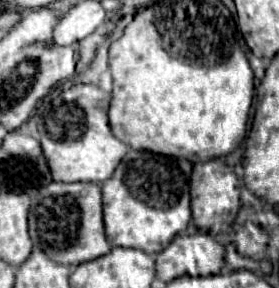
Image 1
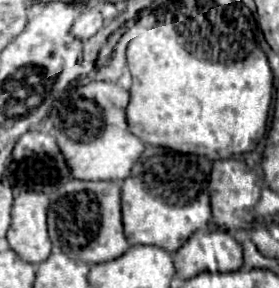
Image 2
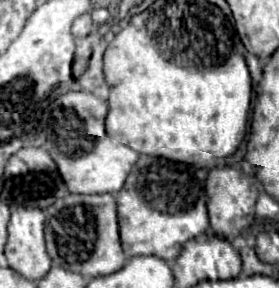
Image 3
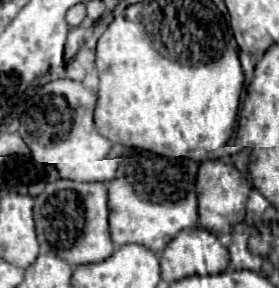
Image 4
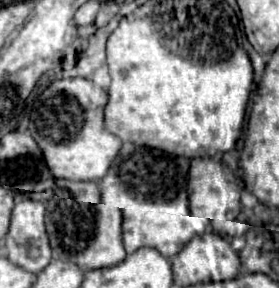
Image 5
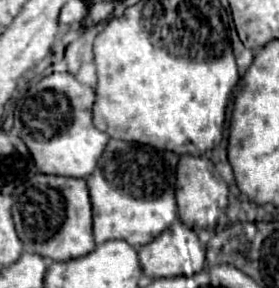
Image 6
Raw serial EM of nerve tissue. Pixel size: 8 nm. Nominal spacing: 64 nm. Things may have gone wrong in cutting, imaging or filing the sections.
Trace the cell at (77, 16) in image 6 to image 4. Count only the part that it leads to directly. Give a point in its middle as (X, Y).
(75, 17)

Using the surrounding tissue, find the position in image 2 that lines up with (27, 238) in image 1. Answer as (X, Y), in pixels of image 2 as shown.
(47, 237)

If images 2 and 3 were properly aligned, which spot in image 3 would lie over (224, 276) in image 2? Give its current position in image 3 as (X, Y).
(225, 284)

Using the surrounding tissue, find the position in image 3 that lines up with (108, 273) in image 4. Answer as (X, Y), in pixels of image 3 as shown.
(119, 284)

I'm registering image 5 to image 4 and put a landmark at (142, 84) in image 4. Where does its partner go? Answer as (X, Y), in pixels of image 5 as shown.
(154, 83)

